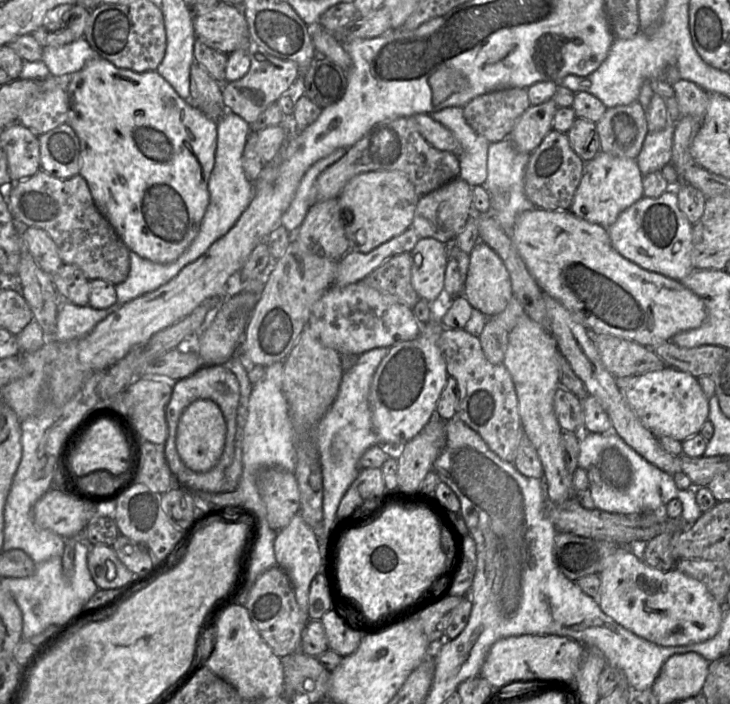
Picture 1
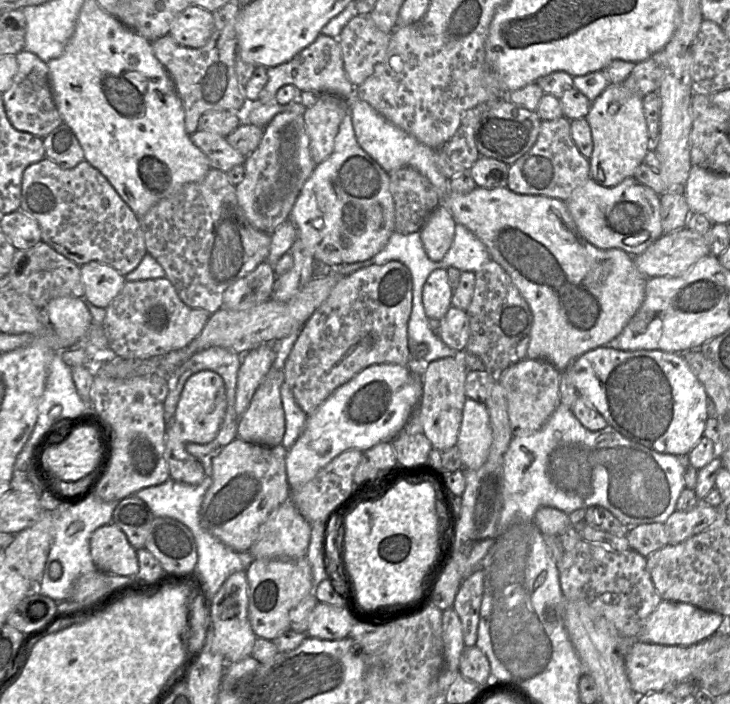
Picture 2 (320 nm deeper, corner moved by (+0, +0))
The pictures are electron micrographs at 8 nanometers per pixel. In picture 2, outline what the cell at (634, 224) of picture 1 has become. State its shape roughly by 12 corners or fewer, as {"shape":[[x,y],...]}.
{"shape":[[589,177],[565,203],[581,236],[635,257],[663,235],[660,196]]}

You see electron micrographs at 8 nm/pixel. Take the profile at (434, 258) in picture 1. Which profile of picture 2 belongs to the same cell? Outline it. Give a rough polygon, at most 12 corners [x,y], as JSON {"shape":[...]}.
{"shape":[[433,270],[423,285],[428,318],[440,320],[452,306],[447,271]]}

